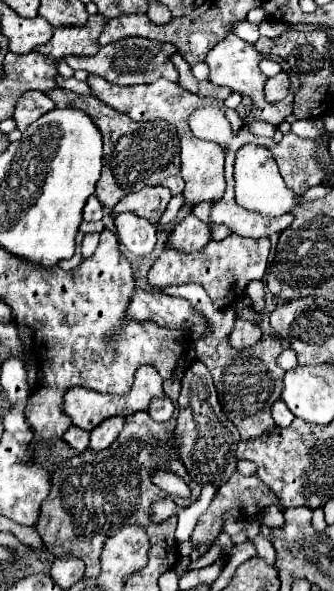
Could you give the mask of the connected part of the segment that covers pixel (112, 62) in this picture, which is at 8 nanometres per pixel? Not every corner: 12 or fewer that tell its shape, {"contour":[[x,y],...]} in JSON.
{"contour":[[127,37],[67,57],[117,85],[177,81],[171,43]]}

